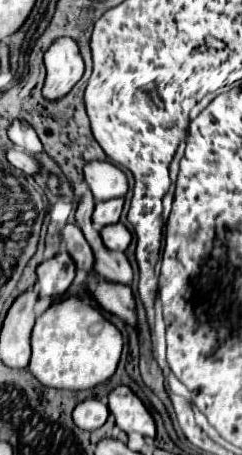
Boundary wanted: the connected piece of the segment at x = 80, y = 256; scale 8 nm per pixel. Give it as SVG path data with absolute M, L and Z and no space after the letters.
M65 225L61 229L61 235L63 239L67 241L67 247L69 247L69 255L73 255L73 261L77 265L77 269L83 269L83 271L93 271L93 265L95 265L95 255L89 247L89 243L85 241L81 229L77 225Z

